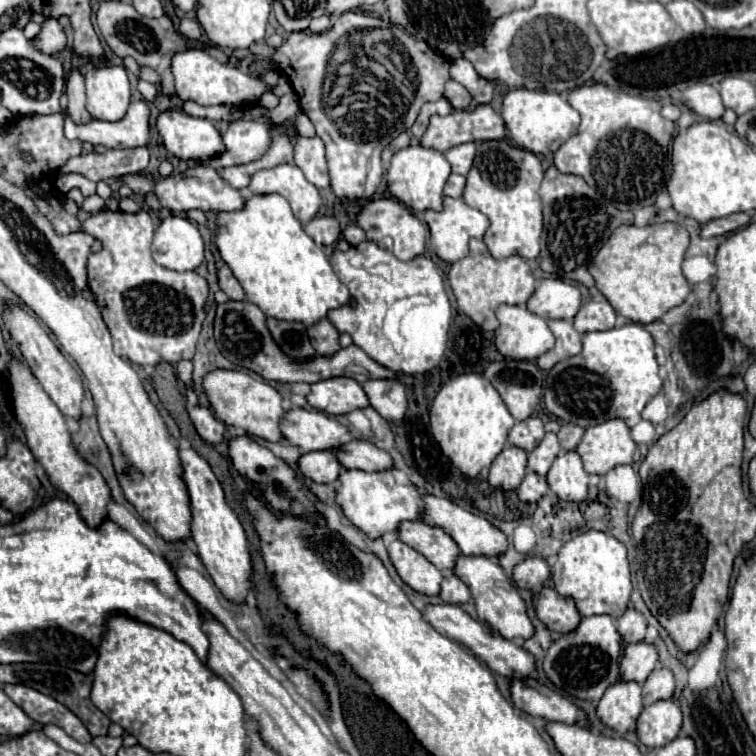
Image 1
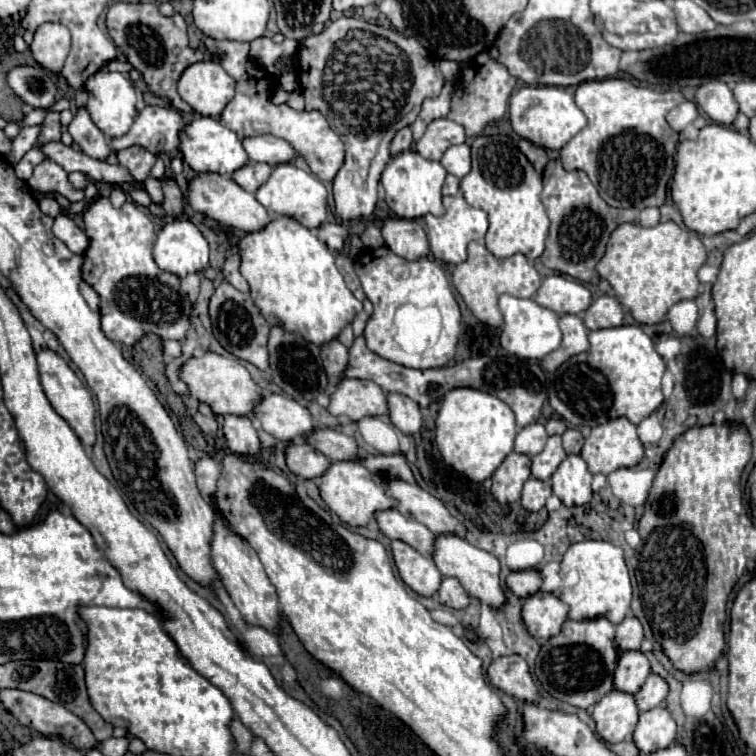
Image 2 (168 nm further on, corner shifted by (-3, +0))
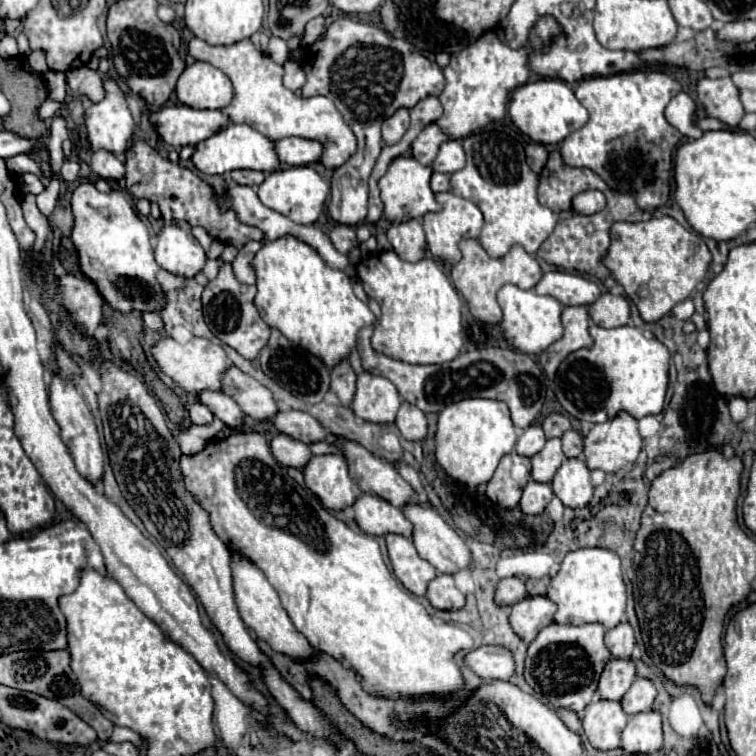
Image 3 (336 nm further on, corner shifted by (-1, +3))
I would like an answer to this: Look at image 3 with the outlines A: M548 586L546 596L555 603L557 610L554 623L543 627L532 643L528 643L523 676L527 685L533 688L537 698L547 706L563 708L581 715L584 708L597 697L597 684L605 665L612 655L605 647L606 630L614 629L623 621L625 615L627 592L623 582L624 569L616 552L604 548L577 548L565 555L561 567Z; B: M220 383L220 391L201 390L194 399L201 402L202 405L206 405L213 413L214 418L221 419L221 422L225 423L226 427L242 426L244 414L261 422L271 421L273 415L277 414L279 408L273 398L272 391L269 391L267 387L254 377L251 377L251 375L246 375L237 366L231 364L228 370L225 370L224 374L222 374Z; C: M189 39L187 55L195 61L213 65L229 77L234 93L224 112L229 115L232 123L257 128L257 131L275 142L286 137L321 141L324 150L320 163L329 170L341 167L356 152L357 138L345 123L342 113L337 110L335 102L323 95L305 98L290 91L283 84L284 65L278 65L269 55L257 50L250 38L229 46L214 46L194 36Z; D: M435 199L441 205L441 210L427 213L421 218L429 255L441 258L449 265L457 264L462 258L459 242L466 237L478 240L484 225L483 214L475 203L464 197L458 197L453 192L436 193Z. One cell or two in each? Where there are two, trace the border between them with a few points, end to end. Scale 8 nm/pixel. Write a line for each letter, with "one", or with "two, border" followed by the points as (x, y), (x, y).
A: two, border (554, 622), (576, 625), (599, 622), (606, 629)
B: two, border (220, 391), (222, 390), (228, 394), (244, 413)
C: one
D: one

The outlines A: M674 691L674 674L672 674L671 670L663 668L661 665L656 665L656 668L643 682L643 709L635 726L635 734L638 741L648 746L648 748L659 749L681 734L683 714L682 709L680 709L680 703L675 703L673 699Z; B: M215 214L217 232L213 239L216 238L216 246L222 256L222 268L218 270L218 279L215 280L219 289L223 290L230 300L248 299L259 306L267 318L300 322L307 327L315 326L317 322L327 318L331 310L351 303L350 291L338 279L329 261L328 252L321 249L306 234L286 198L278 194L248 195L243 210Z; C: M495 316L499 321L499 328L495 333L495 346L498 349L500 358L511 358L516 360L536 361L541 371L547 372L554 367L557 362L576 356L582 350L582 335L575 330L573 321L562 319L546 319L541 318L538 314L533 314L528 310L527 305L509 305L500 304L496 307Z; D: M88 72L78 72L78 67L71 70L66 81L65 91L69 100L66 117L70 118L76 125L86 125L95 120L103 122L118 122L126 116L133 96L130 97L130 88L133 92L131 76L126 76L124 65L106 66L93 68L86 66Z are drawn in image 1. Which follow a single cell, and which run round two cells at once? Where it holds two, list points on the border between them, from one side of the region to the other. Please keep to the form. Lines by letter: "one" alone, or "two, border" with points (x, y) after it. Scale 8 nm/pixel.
A: two, border (672, 699), (659, 699), (643, 707)
B: two, border (222, 264), (224, 263), (236, 278), (245, 298)
C: two, border (547, 321), (547, 326), (554, 335), (554, 345), (542, 353), (536, 360)
D: two, border (84, 72), (85, 109), (92, 118)

